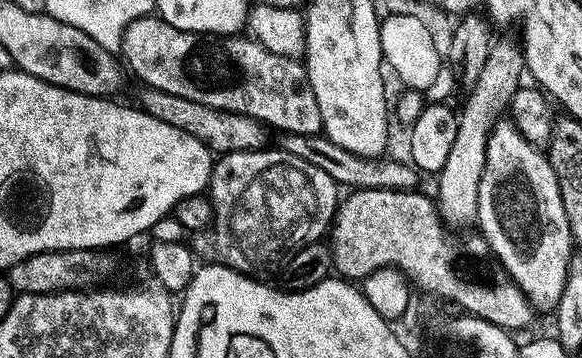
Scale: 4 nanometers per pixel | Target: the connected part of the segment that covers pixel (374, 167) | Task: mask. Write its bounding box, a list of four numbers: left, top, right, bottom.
[279,132,422,190]

